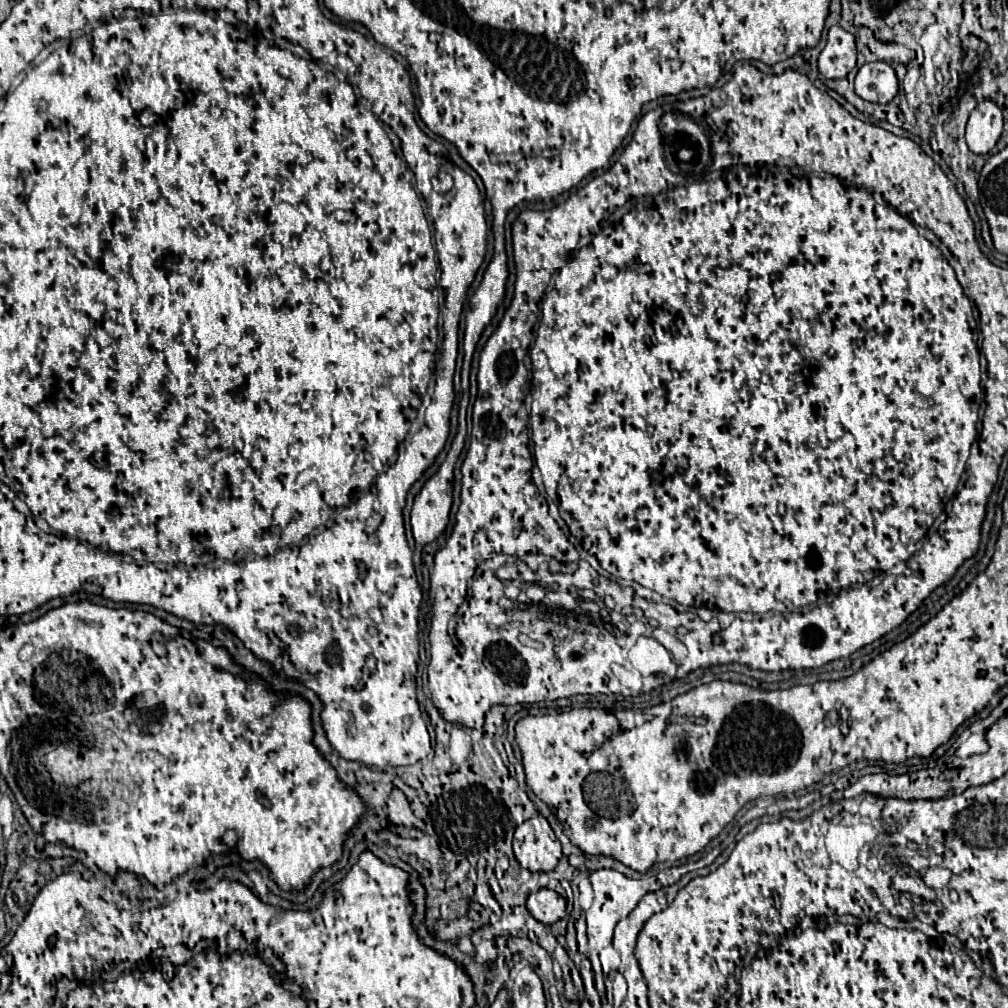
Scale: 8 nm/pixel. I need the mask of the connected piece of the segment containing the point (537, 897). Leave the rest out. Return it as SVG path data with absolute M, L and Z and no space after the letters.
M540 889L536 893L530 893L526 907L534 919L546 925L556 923L566 915L566 899L552 889Z

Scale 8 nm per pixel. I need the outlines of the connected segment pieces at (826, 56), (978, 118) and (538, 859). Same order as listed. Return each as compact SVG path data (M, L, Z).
M832 25L828 31L826 47L818 57L818 69L824 79L842 79L856 67L856 43L854 35L840 25Z
M984 99L974 107L966 125L966 143L972 153L990 153L1002 133L1002 111L1000 107Z
M534 815L516 827L514 833L516 861L528 871L552 871L560 857L562 847L552 827L542 815Z

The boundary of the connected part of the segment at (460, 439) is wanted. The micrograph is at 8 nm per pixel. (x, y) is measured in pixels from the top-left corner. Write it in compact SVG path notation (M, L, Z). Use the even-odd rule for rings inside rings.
M459 407L460 413L458 414L458 429L457 434L452 441L452 447L444 459L444 463L440 465L438 473L432 475L424 487L420 489L420 493L414 497L414 505L412 505L412 531L414 531L414 539L418 545L426 545L430 541L434 541L448 525L448 515L450 515L450 507L452 507L452 479L454 479L454 465L456 465L456 459L462 451L462 447L465 447L467 438L467 408ZM456 443L462 443L462 445L456 445Z

